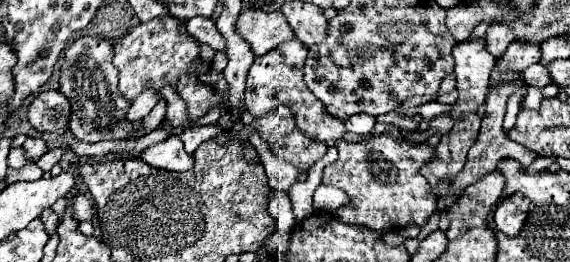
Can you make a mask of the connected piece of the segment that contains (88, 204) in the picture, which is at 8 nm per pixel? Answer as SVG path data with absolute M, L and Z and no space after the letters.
M86 195L74 197L74 213L80 221L90 221L94 215L94 201Z

